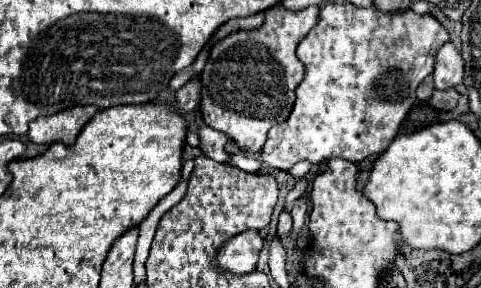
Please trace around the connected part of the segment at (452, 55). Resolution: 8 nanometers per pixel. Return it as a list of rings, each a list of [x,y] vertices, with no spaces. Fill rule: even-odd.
[[[447,41],[435,55],[433,79],[437,89],[451,89],[463,83],[463,59],[451,41]]]

